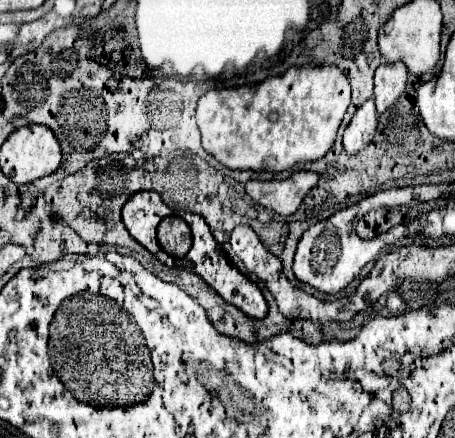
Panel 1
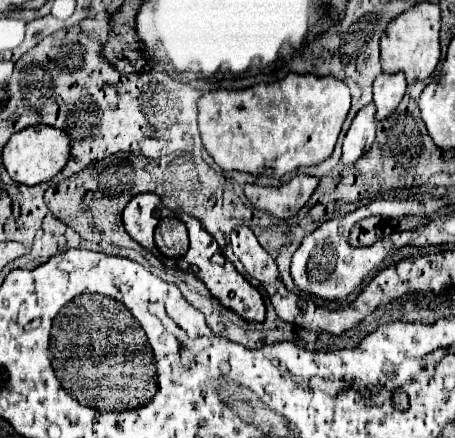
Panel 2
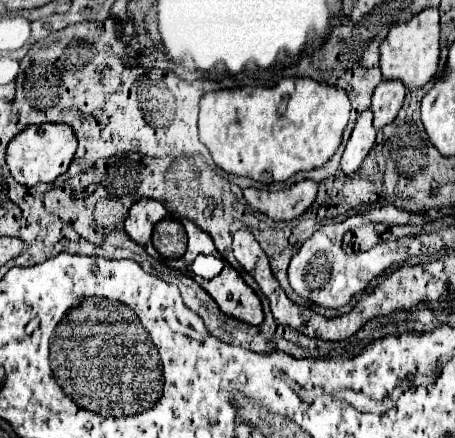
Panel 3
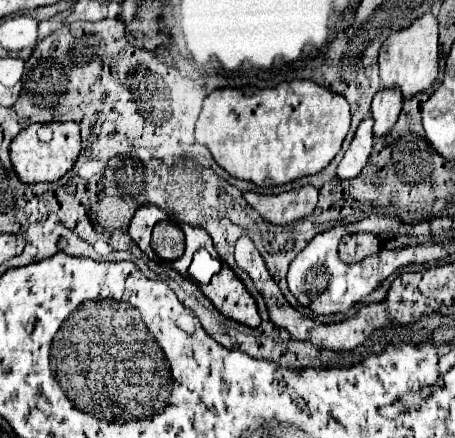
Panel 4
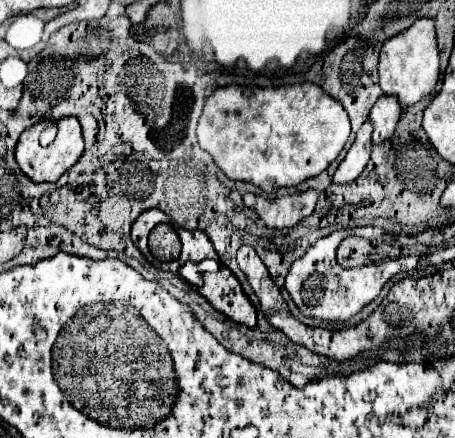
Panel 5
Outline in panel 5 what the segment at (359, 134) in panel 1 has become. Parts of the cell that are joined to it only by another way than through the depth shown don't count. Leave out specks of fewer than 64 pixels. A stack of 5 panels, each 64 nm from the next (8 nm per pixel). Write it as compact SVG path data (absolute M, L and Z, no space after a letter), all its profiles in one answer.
M364 122L360 126L358 134L356 134L354 144L346 152L346 158L340 162L340 166L338 166L336 174L334 174L334 182L336 184L354 182L362 174L366 162L370 160L370 148L372 148L370 136L372 136L372 124Z

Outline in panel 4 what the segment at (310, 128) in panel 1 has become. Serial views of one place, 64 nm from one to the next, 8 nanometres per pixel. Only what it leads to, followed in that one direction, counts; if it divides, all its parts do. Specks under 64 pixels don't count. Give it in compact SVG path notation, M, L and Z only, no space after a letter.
M312 80L282 82L274 90L260 90L258 96L246 96L240 88L222 88L206 96L198 124L196 140L204 144L220 168L240 180L250 180L258 186L280 186L296 178L324 170L340 152L344 136L350 128L350 108L340 94Z

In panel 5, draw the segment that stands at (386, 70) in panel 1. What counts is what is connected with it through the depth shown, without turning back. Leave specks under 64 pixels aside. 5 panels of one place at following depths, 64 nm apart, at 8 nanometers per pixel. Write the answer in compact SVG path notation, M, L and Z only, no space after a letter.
M380 96L376 100L376 104L372 106L370 112L370 122L374 124L374 132L372 132L372 142L374 144L382 144L386 138L392 136L398 118L400 118L400 104L396 100L396 96Z

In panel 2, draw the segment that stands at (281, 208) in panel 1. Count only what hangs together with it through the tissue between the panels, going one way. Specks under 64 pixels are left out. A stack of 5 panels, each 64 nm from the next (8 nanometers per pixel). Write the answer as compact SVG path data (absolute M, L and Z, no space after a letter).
M298 174L282 186L258 186L246 184L246 198L260 210L274 214L276 218L292 218L312 196L318 186L318 178Z

